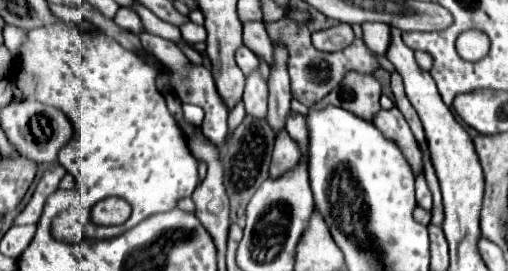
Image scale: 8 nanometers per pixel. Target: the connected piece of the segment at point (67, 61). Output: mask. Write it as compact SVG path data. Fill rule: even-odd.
M58 22L28 30L28 42L22 50L20 68L38 78L34 98L60 108L72 120L76 130L74 138L58 154L58 162L76 178L76 189L68 190L72 192L70 198L76 198L76 202L70 212L64 212L54 220L56 240L74 244L80 240L108 240L112 236L120 236L120 232L126 232L152 214L172 210L180 198L192 196L198 182L196 158L190 154L182 130L178 130L176 120L166 108L164 96L156 88L156 68L140 60L136 52L120 46L100 28L84 32L78 26ZM108 196L120 196L132 206L132 216L122 226L94 226L90 222L90 208Z

